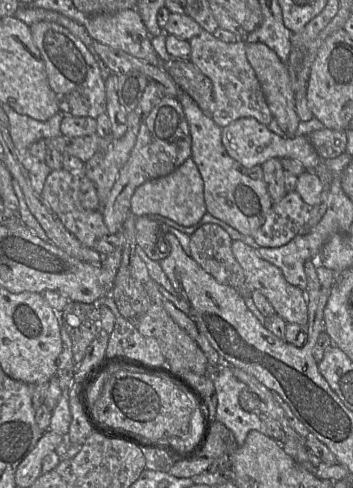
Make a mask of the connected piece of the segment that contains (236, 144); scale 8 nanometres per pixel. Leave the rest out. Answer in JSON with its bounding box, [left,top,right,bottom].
[222,118,322,171]

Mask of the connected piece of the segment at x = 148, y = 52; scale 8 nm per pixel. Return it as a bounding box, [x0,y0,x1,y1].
[84,8,166,71]

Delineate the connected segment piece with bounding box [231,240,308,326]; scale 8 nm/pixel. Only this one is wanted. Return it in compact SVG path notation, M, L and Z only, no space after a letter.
M233 240L231 249L235 259L244 272L245 284L249 286L250 289L257 290L264 295L275 309L276 314L286 323L306 326L308 323L306 291L289 284L278 267L262 259L256 250L248 244L240 240Z

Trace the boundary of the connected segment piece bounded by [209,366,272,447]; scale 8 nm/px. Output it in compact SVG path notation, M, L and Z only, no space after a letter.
M219 366L209 377L217 395L216 420L233 433L238 447L244 444L250 431L272 437L272 432L260 419L258 412L247 412L241 408L239 394L249 388L234 376L229 366Z

